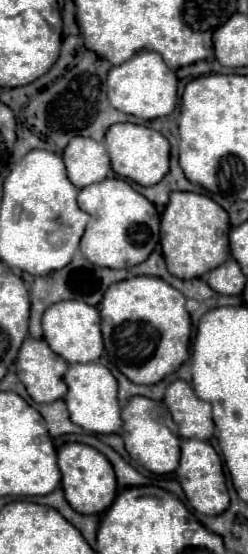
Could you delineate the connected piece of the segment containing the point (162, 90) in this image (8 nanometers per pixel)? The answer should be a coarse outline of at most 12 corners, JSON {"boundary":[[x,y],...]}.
{"boundary":[[156,52],[112,66],[116,110],[144,120],[174,110],[176,72]]}

